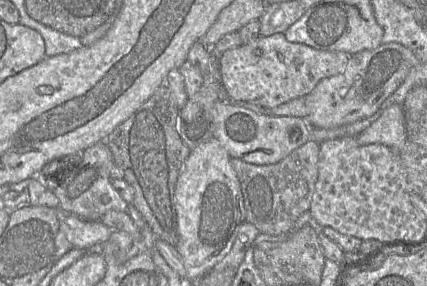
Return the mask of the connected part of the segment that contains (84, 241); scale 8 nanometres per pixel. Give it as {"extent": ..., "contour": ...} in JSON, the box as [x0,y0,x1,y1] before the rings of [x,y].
{"extent":[61,214,112,251],"contour":[[[63,214],[61,228],[73,248],[88,251],[110,239],[112,229],[100,221],[88,221],[73,214]]]}

